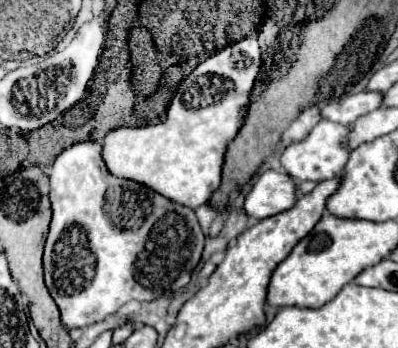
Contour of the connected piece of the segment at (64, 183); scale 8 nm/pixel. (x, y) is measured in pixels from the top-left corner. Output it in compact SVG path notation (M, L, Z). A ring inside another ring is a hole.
M97 140L77 142L65 148L49 168L49 198L53 204L53 218L45 244L43 268L45 284L61 310L61 322L67 330L99 322L107 314L115 314L123 304L131 300L145 302L187 286L191 272L199 264L205 242L205 234L191 208L177 204L143 184L113 176L107 170L101 150L103 144ZM141 252L143 274L137 272L137 260Z

